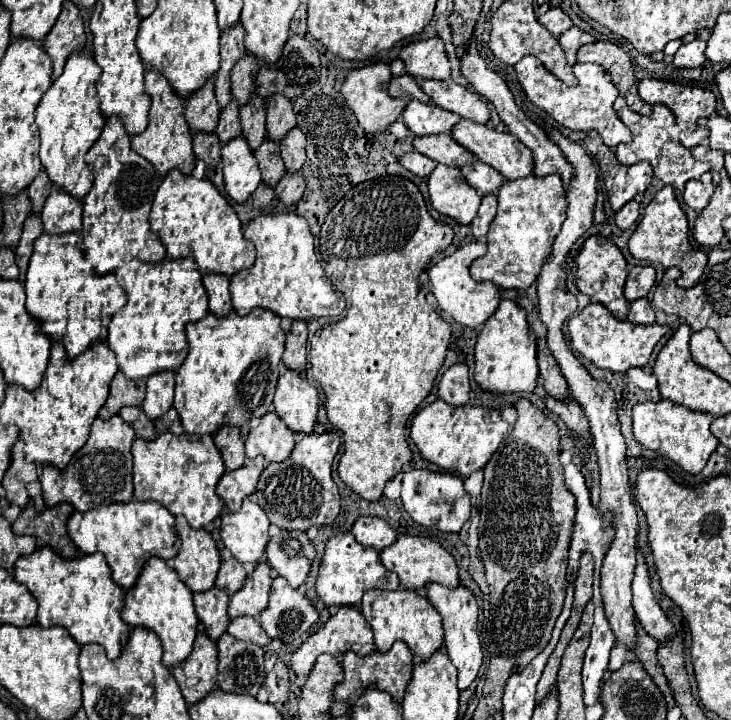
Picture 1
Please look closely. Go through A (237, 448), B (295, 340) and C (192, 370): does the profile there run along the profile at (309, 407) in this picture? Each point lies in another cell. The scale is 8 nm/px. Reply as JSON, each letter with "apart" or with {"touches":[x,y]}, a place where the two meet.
{"A":"apart","B":{"touches":[293,370]},"C":{"touches":[276,388]}}

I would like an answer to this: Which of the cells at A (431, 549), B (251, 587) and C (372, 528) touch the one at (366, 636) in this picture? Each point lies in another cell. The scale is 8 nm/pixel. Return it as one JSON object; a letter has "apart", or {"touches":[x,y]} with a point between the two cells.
{"A":"apart","B":"apart","C":"apart"}

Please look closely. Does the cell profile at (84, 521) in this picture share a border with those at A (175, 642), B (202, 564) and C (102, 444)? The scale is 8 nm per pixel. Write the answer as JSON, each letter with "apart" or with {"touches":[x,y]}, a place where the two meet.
{"A":{"touches":[143,567]},"B":{"touches":[179,538]},"C":{"touches":[104,504]}}

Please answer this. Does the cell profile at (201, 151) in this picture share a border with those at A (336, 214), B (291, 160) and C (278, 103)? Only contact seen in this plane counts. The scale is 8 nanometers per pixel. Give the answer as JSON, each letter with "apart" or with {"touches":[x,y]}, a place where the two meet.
{"A":"apart","B":"apart","C":"apart"}

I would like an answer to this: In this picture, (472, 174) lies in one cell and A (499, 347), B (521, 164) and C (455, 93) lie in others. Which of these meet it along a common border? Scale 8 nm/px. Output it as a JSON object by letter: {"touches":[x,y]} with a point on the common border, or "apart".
{"A":"apart","B":{"touches":[492,167]},"C":"apart"}

